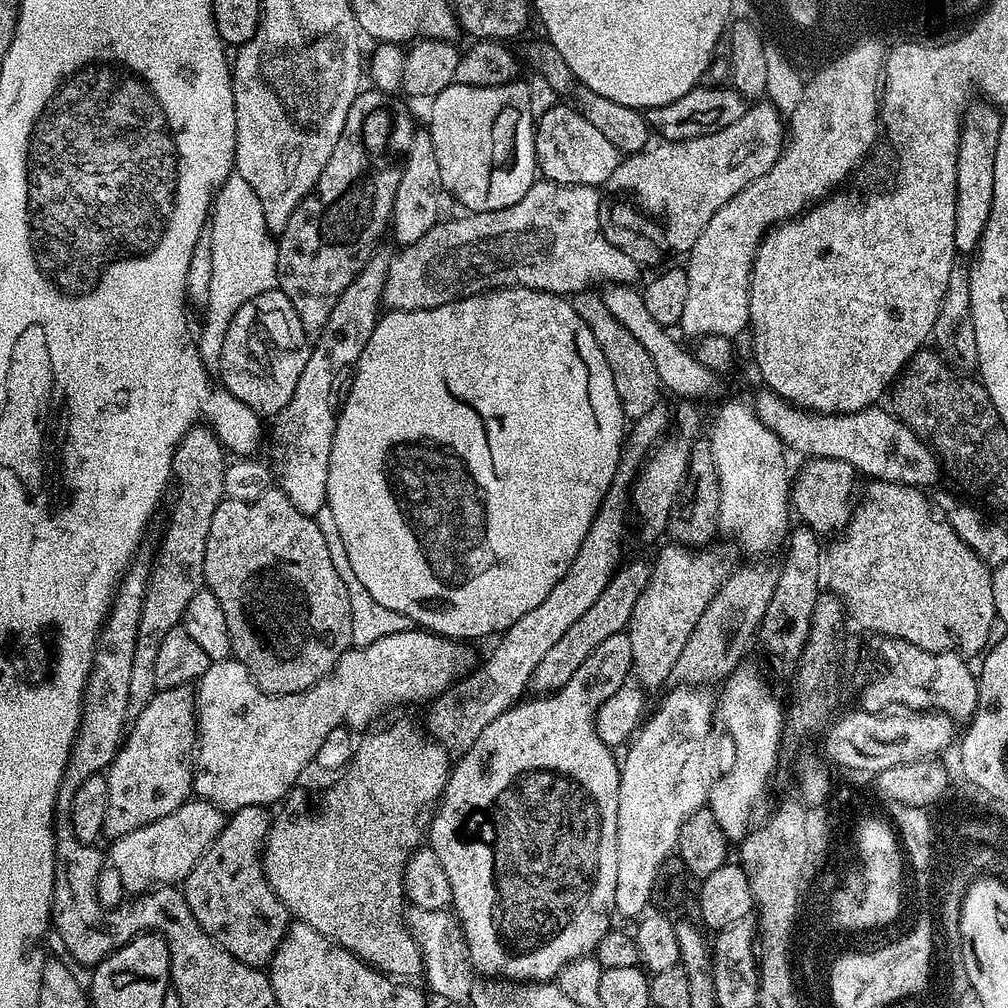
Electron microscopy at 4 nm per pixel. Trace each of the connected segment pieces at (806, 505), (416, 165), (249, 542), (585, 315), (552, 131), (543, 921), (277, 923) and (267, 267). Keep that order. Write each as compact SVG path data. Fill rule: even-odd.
M834 458L809 459L808 464L800 473L795 473L790 484L790 504L801 516L803 523L812 528L818 534L824 532L839 533L848 525L854 511L854 499L852 495L856 492L856 479L858 473L850 462L842 462Z
M413 131L412 141L402 160L398 190L394 194L390 236L397 240L397 245L413 244L422 238L441 219L440 192L444 188L442 174L438 170L438 154L434 154L434 142L431 131Z
M279 490L262 494L258 502L234 502L227 498L221 500L218 510L214 510L214 519L210 522L210 534L206 538L204 588L212 592L222 606L222 615L226 618L226 630L230 630L232 656L238 662L242 662L242 666L246 666L252 681L269 696L285 696L306 691L328 675L332 667L342 658L342 654L353 647L350 594L346 594L346 586L342 586L342 578L338 578L338 570L334 570L334 562L330 562L330 550L326 550L326 538L322 538L322 530L316 525L315 519L302 514L302 510L298 510L298 506L294 506L294 502L290 502L290 498L286 498L286 494Z
M599 291L573 292L570 299L574 306L574 314L578 314L578 318L582 318L586 326L590 326L590 334L594 334L598 350L602 350L602 358L606 358L610 374L614 374L614 390L618 390L618 398L622 402L625 417L635 422L638 418L642 418L642 414L650 414L650 410L654 410L654 406L662 400L660 396L662 385L658 371L655 370L654 358L647 353L642 343L630 334L626 326L610 314Z
M558 102L546 114L535 121L536 130L536 166L539 175L556 184L607 185L610 174L618 170L622 154L606 137L590 126L583 112L575 107L567 108L564 102Z
M627 631L614 634L610 638L606 638L606 642L602 642L602 646L598 646L598 650L594 650L594 654L590 654L590 658L586 658L586 662L582 662L582 666L578 666L578 670L574 674L574 678L570 678L570 682L566 682L566 686L562 686L557 692L551 694L540 694L536 700L525 699L522 702L522 710L524 714L528 714L528 718L536 718L530 720L530 724L512 724L512 734L514 738L504 738L504 728L498 728L498 732L490 732L490 726L486 726L486 730L482 730L482 734L478 734L478 742L474 742L474 746L470 746L470 750L463 753L459 757L460 760L455 761L454 767L451 769L448 784L444 788L444 794L440 797L434 808L434 815L430 825L430 847L438 854L438 862L442 862L442 870L446 870L446 878L450 878L450 890L452 891L451 907L454 909L454 915L460 925L460 929L464 931L464 941L468 947L468 958L472 961L472 967L477 973L483 974L488 978L499 978L501 980L511 980L513 982L548 982L556 978L560 971L572 960L591 957L595 953L599 940L609 932L613 927L612 916L616 912L615 906L615 886L618 883L618 798L619 798L619 782L621 765L618 760L612 756L613 749L608 748L600 740L599 734L596 733L596 712L604 705L606 698L610 698L610 694L614 694L614 690L618 690L629 679L632 670L632 655L630 654L630 638Z
M251 804L231 813L225 819L224 828L216 841L201 854L188 877L182 881L186 906L213 944L223 952L229 952L238 962L259 969L263 969L271 961L290 923L290 913L269 886L262 867L264 841L268 838L270 827L268 812L269 809L263 804Z
M230 174L214 197L210 209L210 239L214 274L210 274L210 302L202 309L204 325L200 328L200 340L195 341L202 366L210 374L220 366L220 347L234 314L250 298L266 294L277 287L276 246L273 233L266 226L266 216L258 196L250 190L250 184L241 176Z

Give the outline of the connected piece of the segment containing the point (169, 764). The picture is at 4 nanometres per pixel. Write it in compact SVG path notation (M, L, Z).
M187 684L157 691L136 715L116 756L106 769L108 801L103 835L125 836L158 818L166 818L193 795L193 752L196 746L196 693Z

